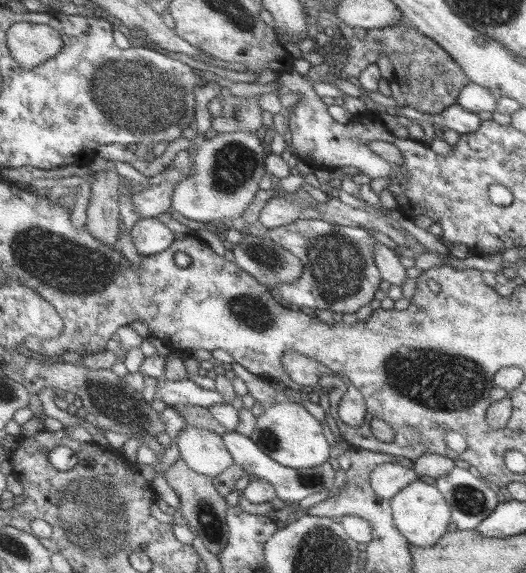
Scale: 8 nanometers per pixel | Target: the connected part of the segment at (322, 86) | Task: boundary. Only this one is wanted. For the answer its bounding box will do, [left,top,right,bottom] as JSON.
[315,20,470,116]

